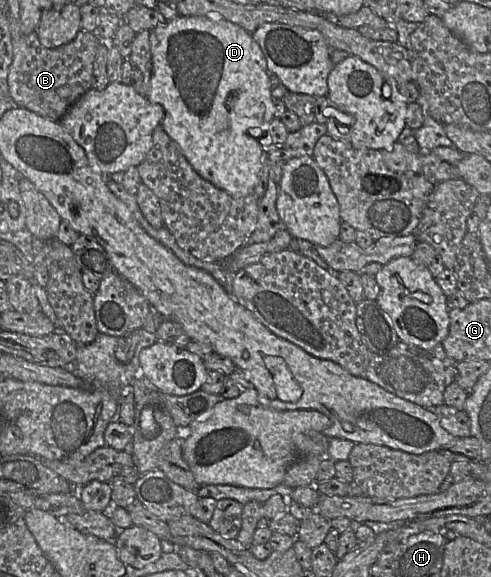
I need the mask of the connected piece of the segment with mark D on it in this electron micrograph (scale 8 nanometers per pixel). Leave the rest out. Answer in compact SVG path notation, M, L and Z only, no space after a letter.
M183 16L167 20L151 30L150 34L152 52L152 77L147 98L150 102L159 104L164 109L164 117L161 126L168 136L179 146L186 159L194 170L213 186L235 197L247 197L254 194L254 188L258 182L262 169L263 149L258 140L267 130L270 122L275 118L275 107L271 95L270 72L267 61L260 45L253 39L251 33L244 28L222 17L209 16Z

